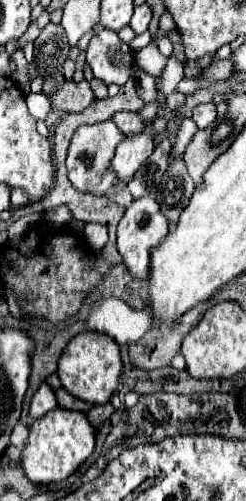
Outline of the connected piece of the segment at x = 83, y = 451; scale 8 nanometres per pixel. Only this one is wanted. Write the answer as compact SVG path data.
M55 407L29 427L29 439L21 451L21 467L33 483L63 481L73 475L93 453L95 429L81 411Z

